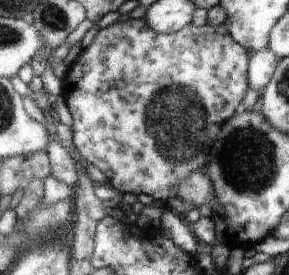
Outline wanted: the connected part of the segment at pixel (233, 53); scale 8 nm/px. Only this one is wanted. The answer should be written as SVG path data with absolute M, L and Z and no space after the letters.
M146 18L136 20L130 19L126 22L117 21L107 28L98 32L96 38L89 47L82 49L78 57L66 69L65 79L63 80L62 95L66 106L72 114L74 124L72 130L72 142L77 152L82 155L86 162L101 170L118 192L122 194L131 193L134 195L146 194L152 196L156 204L174 196L176 194L180 180L184 180L192 172L205 171L206 164L210 160L210 150L212 142L218 136L222 124L237 112L237 107L241 104L249 88L247 80L247 67L249 66L250 52L246 51L230 34L226 26L212 27L204 25L196 27L192 24L184 26L177 32L156 32L152 26L146 22Z

